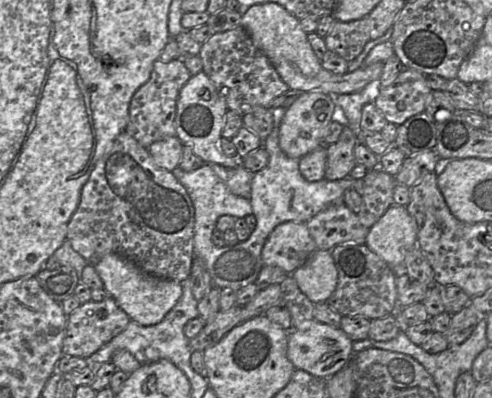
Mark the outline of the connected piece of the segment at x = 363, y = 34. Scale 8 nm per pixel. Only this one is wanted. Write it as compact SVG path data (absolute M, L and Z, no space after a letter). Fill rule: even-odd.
M367 18L349 22L334 21L324 40L329 51L338 54L347 62L353 61L370 40Z

